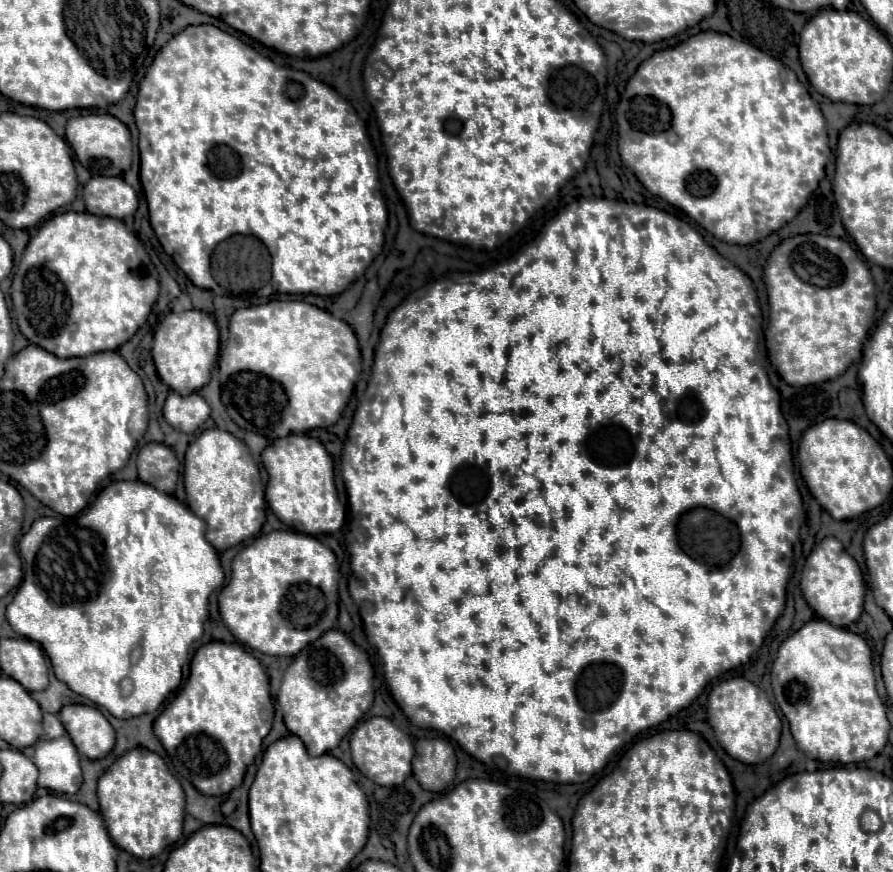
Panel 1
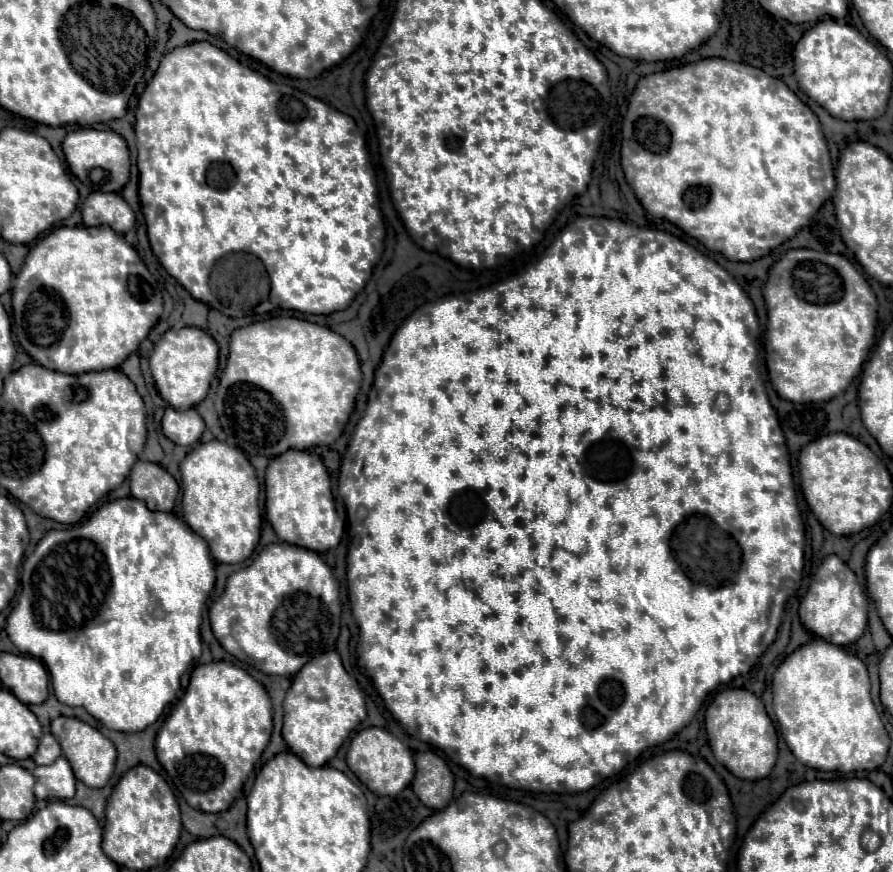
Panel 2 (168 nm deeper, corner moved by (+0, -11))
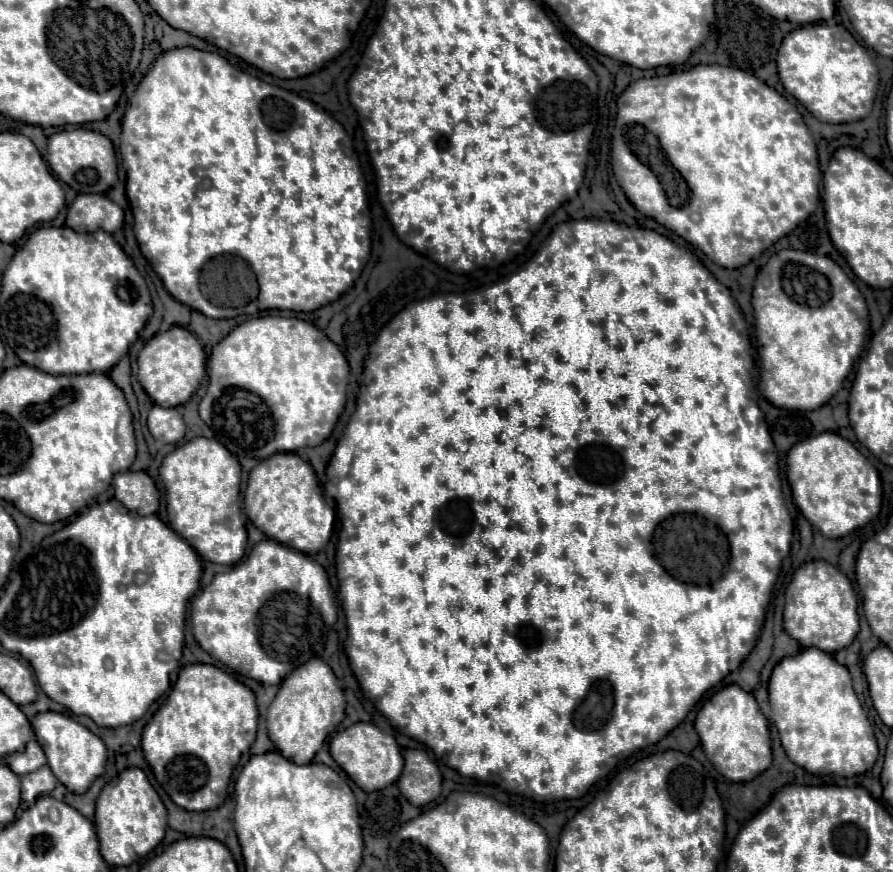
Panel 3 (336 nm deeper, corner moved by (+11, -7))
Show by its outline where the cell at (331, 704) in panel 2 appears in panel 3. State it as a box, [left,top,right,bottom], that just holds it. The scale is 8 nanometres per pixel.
[266,656,346,764]

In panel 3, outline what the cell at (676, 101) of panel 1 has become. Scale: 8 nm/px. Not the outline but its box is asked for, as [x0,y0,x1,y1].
[612,64,822,268]

